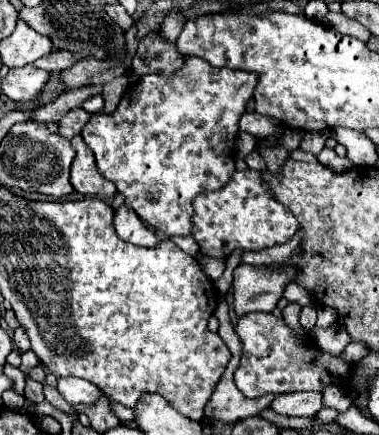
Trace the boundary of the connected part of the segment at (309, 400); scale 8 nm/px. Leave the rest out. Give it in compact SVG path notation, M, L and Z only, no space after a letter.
M293 392L279 394L269 406L281 416L313 416L321 410L321 394L317 392Z

